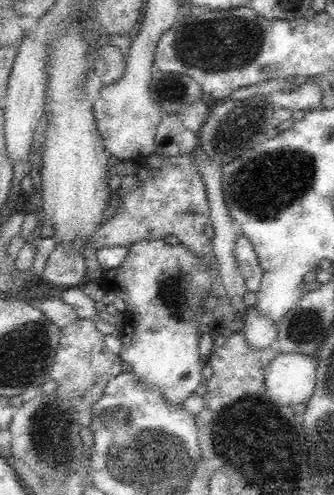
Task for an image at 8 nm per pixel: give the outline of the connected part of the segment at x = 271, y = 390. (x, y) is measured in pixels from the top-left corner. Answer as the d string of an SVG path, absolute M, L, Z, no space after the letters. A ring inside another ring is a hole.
M280 353L265 369L267 397L278 406L296 406L312 398L317 384L316 357Z

